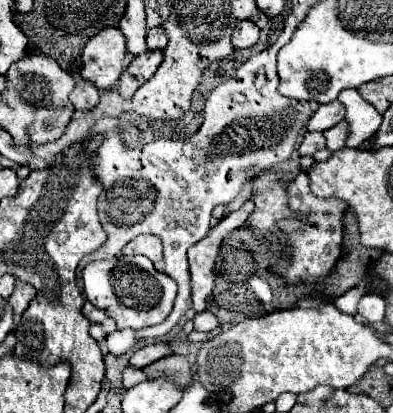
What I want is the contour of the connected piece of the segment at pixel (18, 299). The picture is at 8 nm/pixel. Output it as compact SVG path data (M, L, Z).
M18 280L14 292L12 292L10 298L8 298L8 304L14 308L14 314L20 316L34 298L36 298L36 288L30 286L30 284L26 284L26 282L20 282L20 280Z

